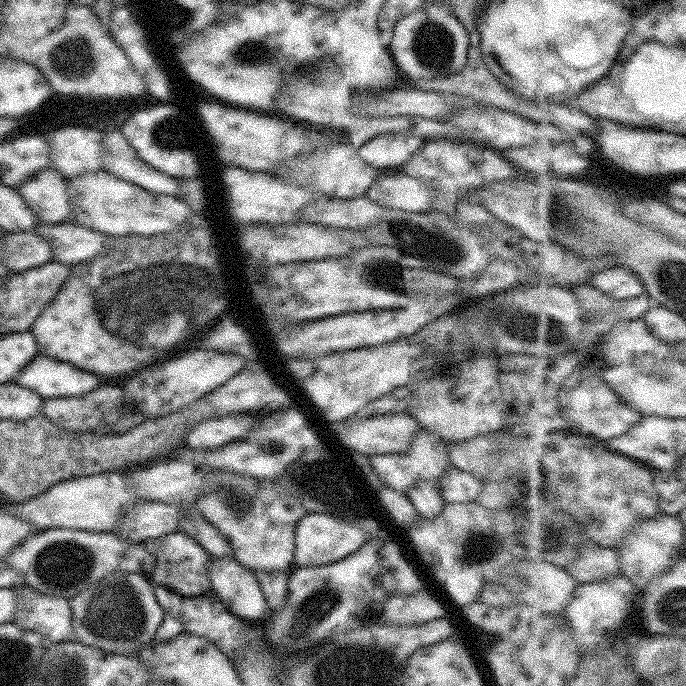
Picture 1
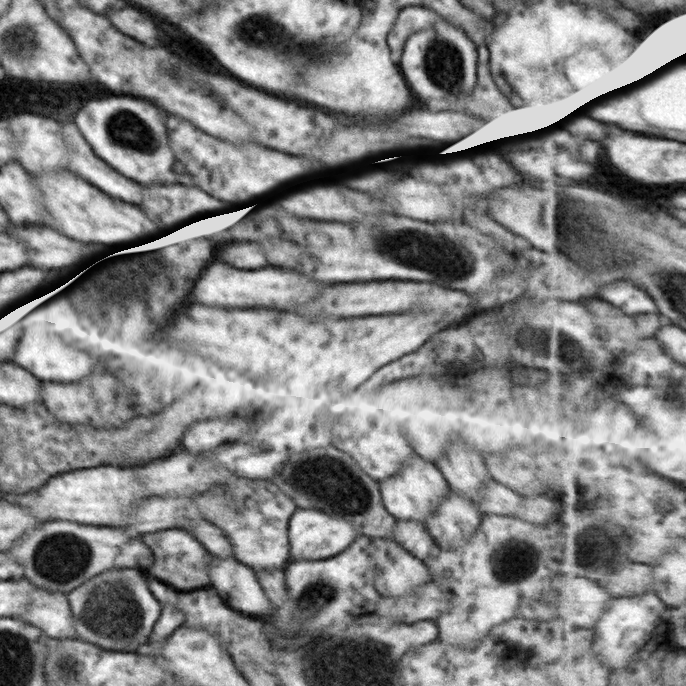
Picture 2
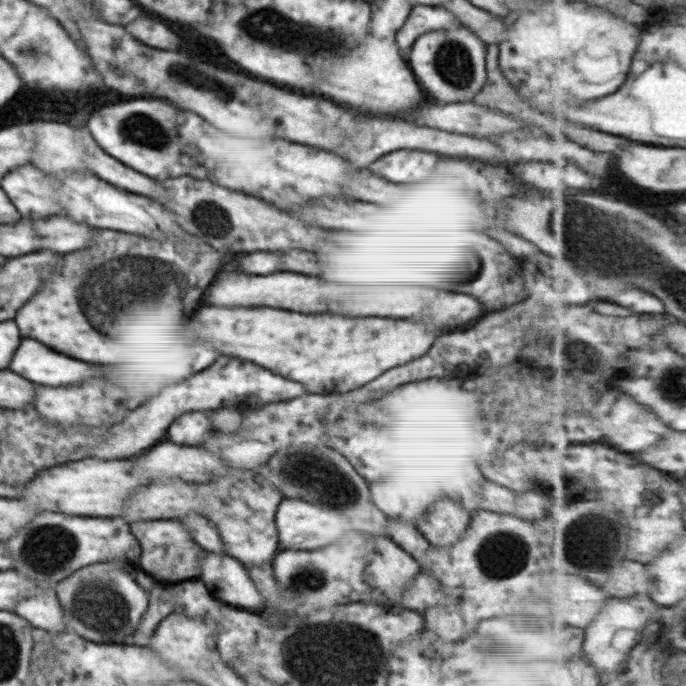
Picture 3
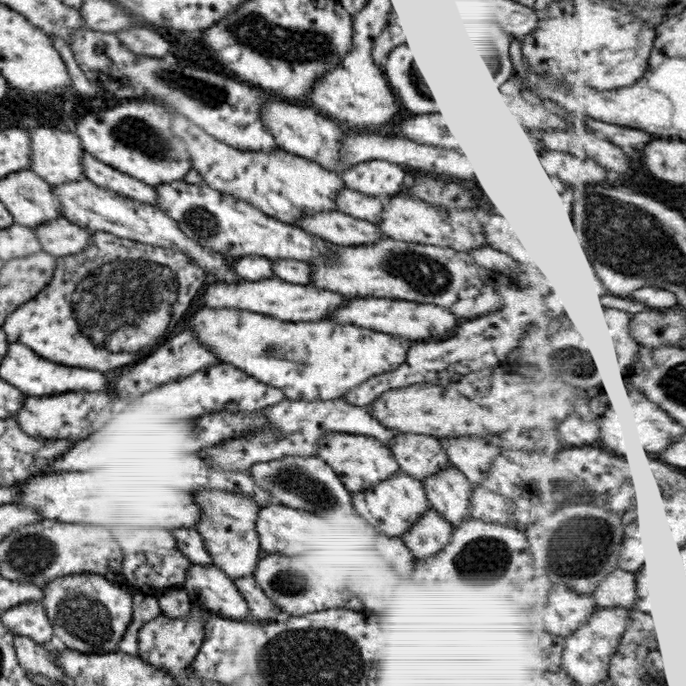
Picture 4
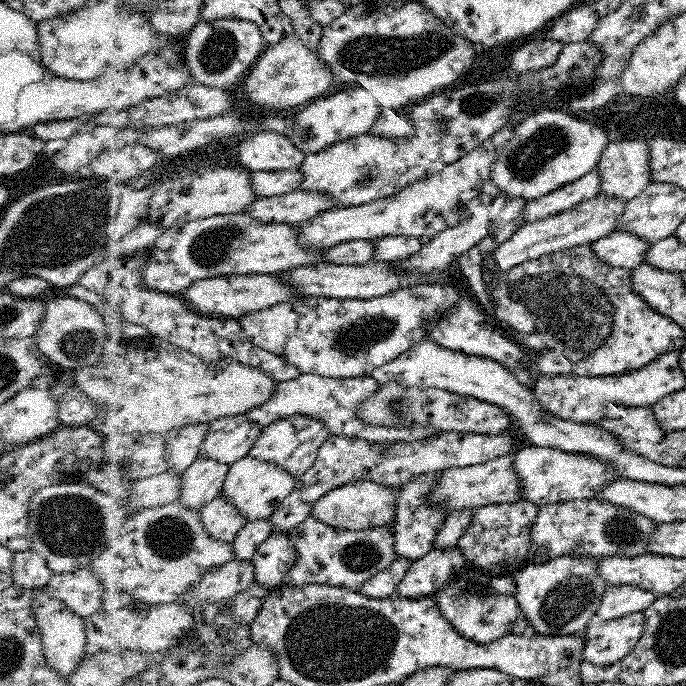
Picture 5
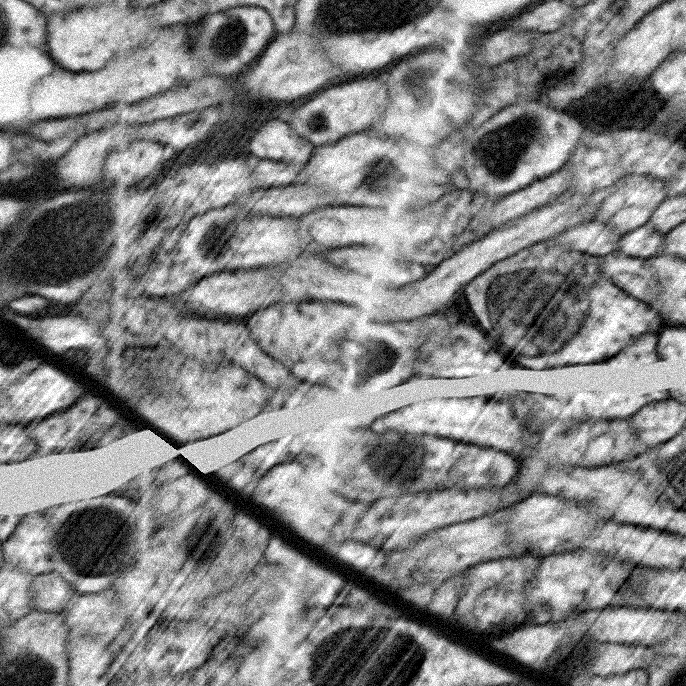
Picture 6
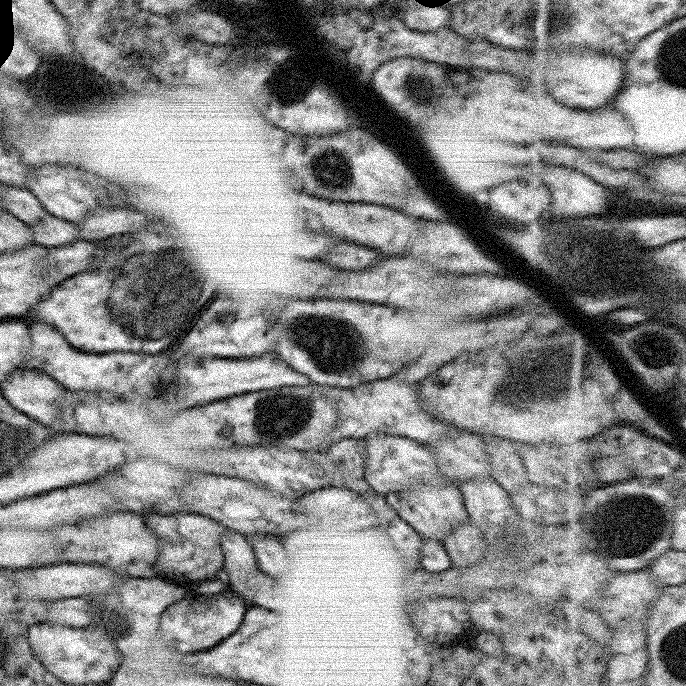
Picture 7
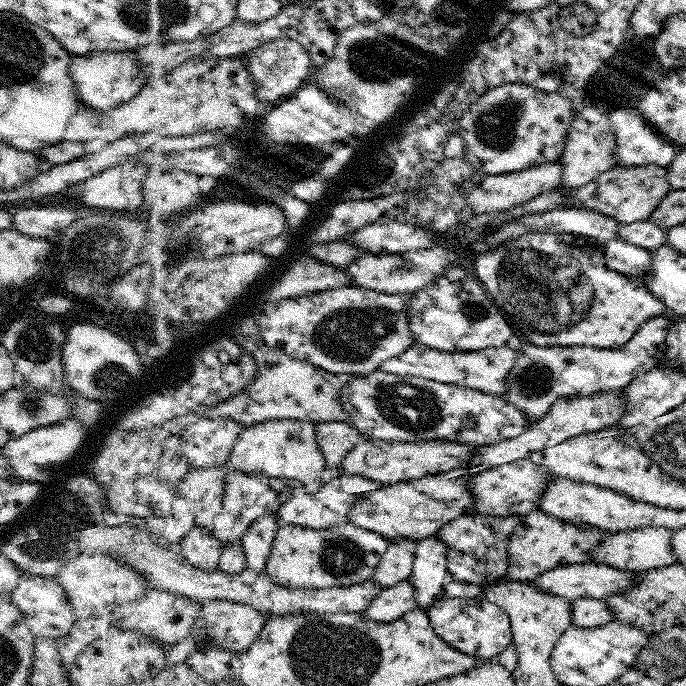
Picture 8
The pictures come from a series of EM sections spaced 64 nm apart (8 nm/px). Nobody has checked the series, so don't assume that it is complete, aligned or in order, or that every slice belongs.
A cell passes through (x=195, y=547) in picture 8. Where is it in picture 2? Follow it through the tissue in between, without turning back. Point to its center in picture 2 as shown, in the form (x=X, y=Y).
(x=453, y=522)

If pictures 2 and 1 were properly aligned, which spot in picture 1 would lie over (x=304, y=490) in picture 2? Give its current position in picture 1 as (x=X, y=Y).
(x=316, y=492)

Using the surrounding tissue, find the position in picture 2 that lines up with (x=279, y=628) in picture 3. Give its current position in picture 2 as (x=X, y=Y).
(x=293, y=637)

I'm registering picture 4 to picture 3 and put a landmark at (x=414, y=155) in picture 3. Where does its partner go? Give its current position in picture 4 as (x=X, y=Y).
(x=385, y=166)

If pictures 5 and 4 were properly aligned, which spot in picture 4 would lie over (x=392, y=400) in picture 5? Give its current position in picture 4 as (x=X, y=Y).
(x=260, y=422)

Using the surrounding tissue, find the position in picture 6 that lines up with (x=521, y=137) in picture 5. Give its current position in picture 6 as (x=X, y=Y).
(x=499, y=126)

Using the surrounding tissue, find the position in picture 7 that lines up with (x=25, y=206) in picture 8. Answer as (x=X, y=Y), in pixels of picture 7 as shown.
(x=667, y=214)

